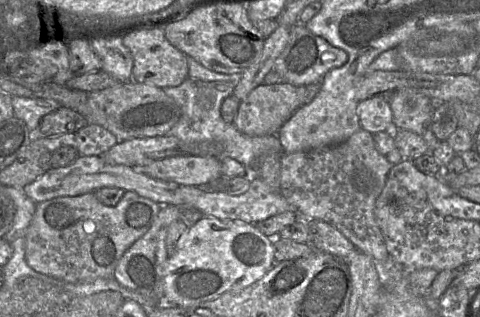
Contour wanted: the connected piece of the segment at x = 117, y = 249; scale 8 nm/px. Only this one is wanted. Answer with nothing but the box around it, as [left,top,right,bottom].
[25,191,160,283]

